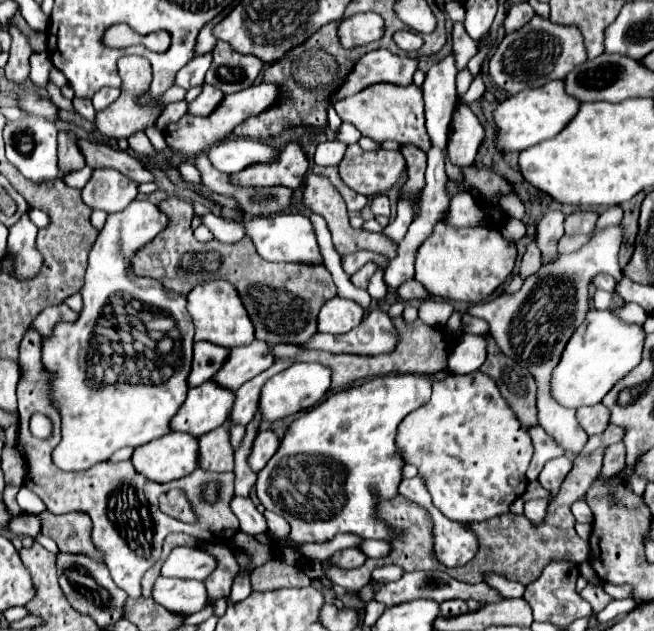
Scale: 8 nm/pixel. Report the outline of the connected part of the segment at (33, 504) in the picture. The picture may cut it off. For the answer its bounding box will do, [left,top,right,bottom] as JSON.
[18,488,46,514]

